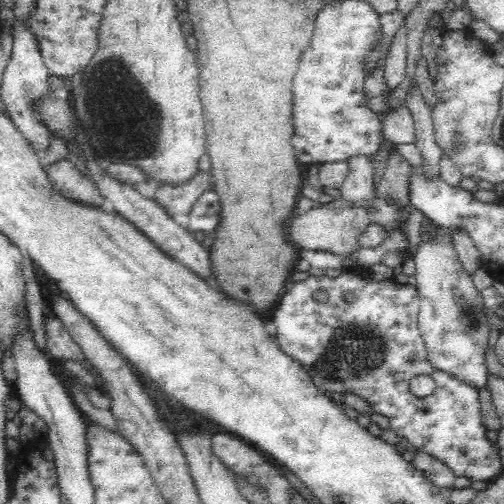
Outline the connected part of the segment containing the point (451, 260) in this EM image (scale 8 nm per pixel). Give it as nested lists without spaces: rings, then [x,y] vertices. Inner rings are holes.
[[[450,235],[444,236],[438,242],[423,244],[420,242],[414,261],[416,261],[416,288],[420,293],[420,308],[417,321],[424,337],[427,350],[427,359],[432,368],[451,376],[456,381],[463,382],[478,390],[482,390],[487,383],[487,366],[485,350],[488,344],[488,334],[491,328],[488,317],[482,309],[482,293],[478,293],[473,285],[472,278],[463,273],[459,265],[456,252],[449,243]]]

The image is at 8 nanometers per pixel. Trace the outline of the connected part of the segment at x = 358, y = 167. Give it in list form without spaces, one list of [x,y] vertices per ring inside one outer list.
[[[352,157],[348,163],[350,172],[342,186],[337,188],[336,198],[370,215],[379,200],[373,165],[364,157]]]

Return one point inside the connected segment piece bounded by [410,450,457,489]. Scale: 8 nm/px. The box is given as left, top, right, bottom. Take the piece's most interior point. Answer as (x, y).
(438, 473)

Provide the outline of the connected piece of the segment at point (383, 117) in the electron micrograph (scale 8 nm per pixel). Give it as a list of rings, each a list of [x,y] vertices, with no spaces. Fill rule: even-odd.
[[[404,99],[398,106],[379,113],[381,131],[390,143],[412,143],[414,123],[410,106]]]

